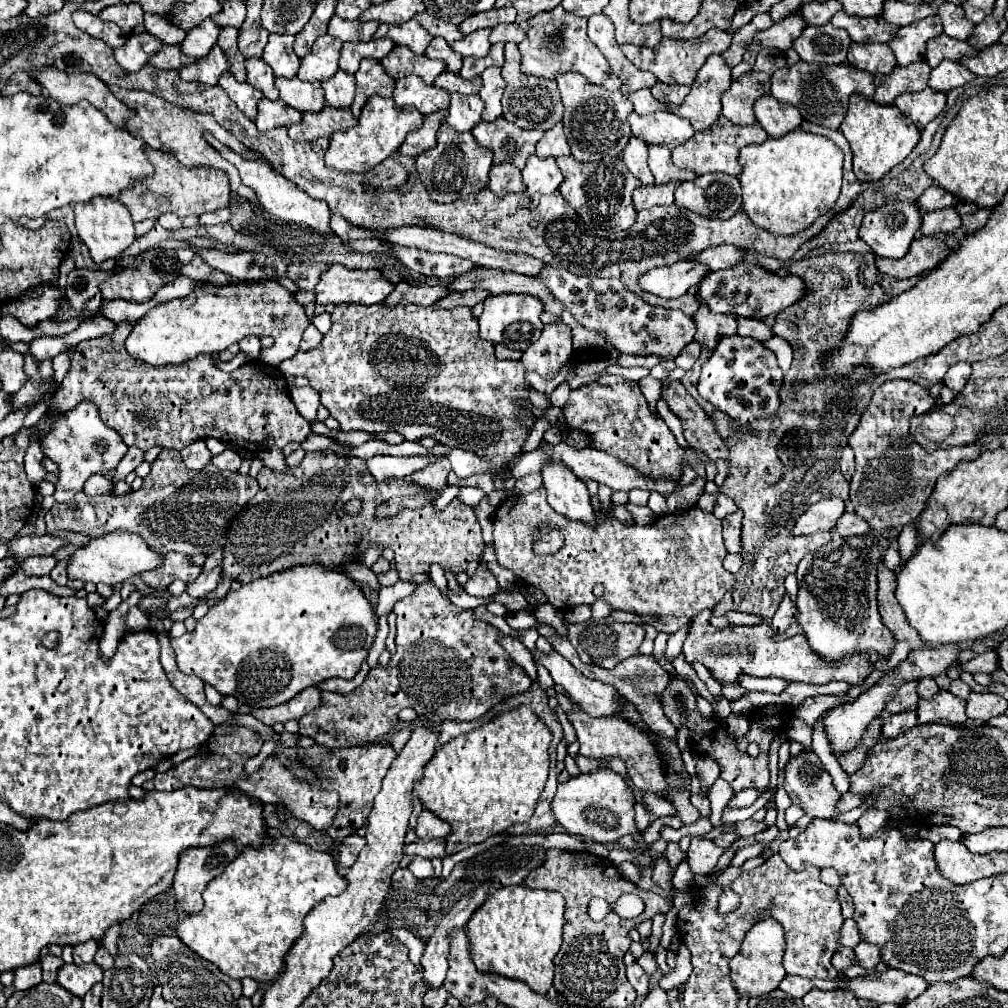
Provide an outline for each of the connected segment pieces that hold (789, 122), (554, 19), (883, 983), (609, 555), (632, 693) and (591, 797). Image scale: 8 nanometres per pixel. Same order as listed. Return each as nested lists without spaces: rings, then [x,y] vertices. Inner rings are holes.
[[[765,94],[755,102],[755,118],[769,134],[769,138],[781,138],[797,130],[803,122],[799,110],[793,104],[779,102],[771,94]]]
[[[561,6],[533,16],[529,20],[529,32],[525,40],[519,44],[521,52],[521,70],[525,74],[541,76],[541,78],[555,78],[565,72],[579,72],[589,82],[603,86],[609,92],[615,92],[623,86],[623,82],[611,74],[605,56],[597,50],[597,46],[587,36],[587,18],[577,18],[565,12]]]
[[[887,968],[883,976],[857,976],[847,978],[839,976],[841,990],[851,992],[857,998],[869,998],[877,1004],[893,1002],[893,1004],[905,1004],[907,1000],[913,1000],[927,988],[927,980],[901,972],[899,968]]]
[[[543,490],[525,496],[509,496],[501,502],[501,506],[495,512],[493,540],[497,550],[497,562],[503,568],[513,570],[519,584],[541,590],[547,596],[549,604],[553,604],[557,610],[565,610],[575,604],[591,606],[597,600],[593,588],[601,584],[603,586],[601,598],[607,604],[611,604],[613,610],[625,610],[639,616],[671,614],[671,616],[693,618],[705,608],[715,608],[715,604],[723,598],[723,594],[735,584],[735,574],[723,568],[723,558],[727,556],[727,550],[721,538],[721,520],[715,518],[713,512],[703,512],[699,506],[691,506],[681,514],[661,516],[647,526],[636,523],[621,524],[615,518],[607,518],[603,512],[599,512],[597,516],[599,516],[597,528],[587,528],[587,524],[579,524],[567,520],[565,516],[555,514],[543,496]],[[543,526],[557,528],[565,536],[563,548],[557,554],[539,556],[533,552],[535,536]]]
[[[543,624],[543,626],[539,626],[537,630],[539,630],[541,636],[545,636],[545,638],[553,644],[553,648],[555,648],[561,656],[565,656],[577,670],[581,670],[583,676],[587,676],[587,678],[591,678],[591,680],[599,680],[599,682],[603,682],[603,684],[611,684],[621,696],[625,696],[627,700],[631,700],[631,702],[639,708],[639,712],[641,712],[643,722],[647,724],[647,728],[653,728],[655,734],[663,734],[663,736],[667,736],[667,738],[675,738],[677,728],[675,728],[675,726],[667,720],[667,716],[663,714],[663,704],[661,704],[661,700],[659,700],[659,694],[661,694],[661,692],[667,688],[667,684],[669,684],[669,674],[663,670],[663,666],[661,666],[653,656],[631,656],[631,660],[623,660],[623,662],[619,662],[615,668],[605,670],[605,668],[593,666],[593,664],[583,664],[583,662],[579,660],[579,654],[577,654],[575,648],[571,646],[571,642],[569,642],[567,638],[561,638],[553,626]]]
[[[601,768],[589,774],[571,776],[569,780],[561,782],[557,786],[555,798],[551,800],[551,810],[557,822],[561,822],[561,826],[569,834],[575,834],[599,844],[617,842],[621,836],[631,834],[635,842],[643,848],[645,844],[643,834],[637,830],[633,820],[633,802],[635,802],[635,796],[629,792],[625,780],[609,768]]]

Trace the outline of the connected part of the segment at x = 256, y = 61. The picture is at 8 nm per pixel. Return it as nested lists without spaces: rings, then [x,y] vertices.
[[[249,58],[245,62],[245,66],[247,66],[247,82],[253,84],[255,88],[259,88],[265,98],[279,100],[279,92],[273,84],[275,76],[273,76],[271,68],[261,58]]]

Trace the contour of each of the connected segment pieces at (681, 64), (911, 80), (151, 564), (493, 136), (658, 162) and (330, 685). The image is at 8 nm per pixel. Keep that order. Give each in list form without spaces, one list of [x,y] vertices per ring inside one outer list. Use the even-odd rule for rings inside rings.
[[[711,28],[705,36],[697,38],[697,40],[669,40],[663,38],[655,48],[639,48],[635,44],[621,44],[621,52],[641,70],[653,72],[657,76],[659,82],[665,84],[683,84],[683,86],[691,86],[699,68],[703,66],[703,62],[711,56],[711,54],[721,54],[729,48],[731,44],[731,34],[719,28]]]
[[[923,60],[923,62],[913,62],[911,66],[905,66],[905,68],[897,66],[887,76],[875,76],[877,90],[875,90],[873,102],[893,104],[899,94],[925,90],[929,82],[929,72],[931,72],[931,66]]]
[[[109,532],[105,536],[89,540],[87,546],[71,554],[67,564],[67,574],[69,574],[69,580],[83,580],[83,582],[95,582],[95,584],[105,582],[105,584],[117,586],[129,580],[131,576],[157,568],[161,564],[161,558],[163,556],[159,552],[153,552],[141,536],[135,536],[131,532]]]
[[[503,116],[477,124],[471,134],[481,146],[493,150],[493,164],[509,162],[519,170],[523,170],[527,158],[535,154],[535,144],[543,136],[541,130],[523,130]]]
[[[649,144],[647,150],[649,150],[649,168],[651,168],[653,176],[655,176],[655,184],[667,184],[669,180],[683,182],[683,180],[695,180],[697,178],[693,172],[681,170],[681,168],[677,168],[673,164],[669,148]]]
[[[364,661],[359,672],[351,681],[345,681],[345,679],[342,678],[330,678],[320,683],[317,687],[321,691],[335,692],[338,694],[348,694],[363,683],[367,674],[369,673],[369,670],[369,665],[366,661]]]

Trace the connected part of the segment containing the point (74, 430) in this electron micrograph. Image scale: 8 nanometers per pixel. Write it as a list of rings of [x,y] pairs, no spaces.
[[[91,402],[79,404],[65,416],[59,416],[51,432],[43,438],[41,448],[47,458],[59,464],[59,482],[55,484],[53,494],[57,502],[69,502],[79,490],[83,490],[87,476],[113,472],[127,452],[127,444],[113,428],[107,428],[107,424],[103,424],[97,408]]]

